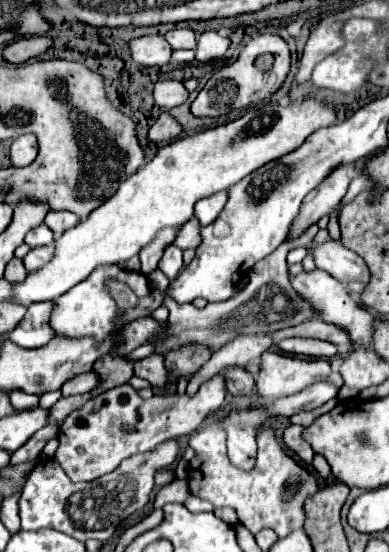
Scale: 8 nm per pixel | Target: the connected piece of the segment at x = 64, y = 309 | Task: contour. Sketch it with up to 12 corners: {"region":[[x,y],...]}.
{"region":[[100,266],[54,302],[56,338],[92,338],[100,348],[122,316],[104,288],[112,276],[138,298],[142,272]]}

